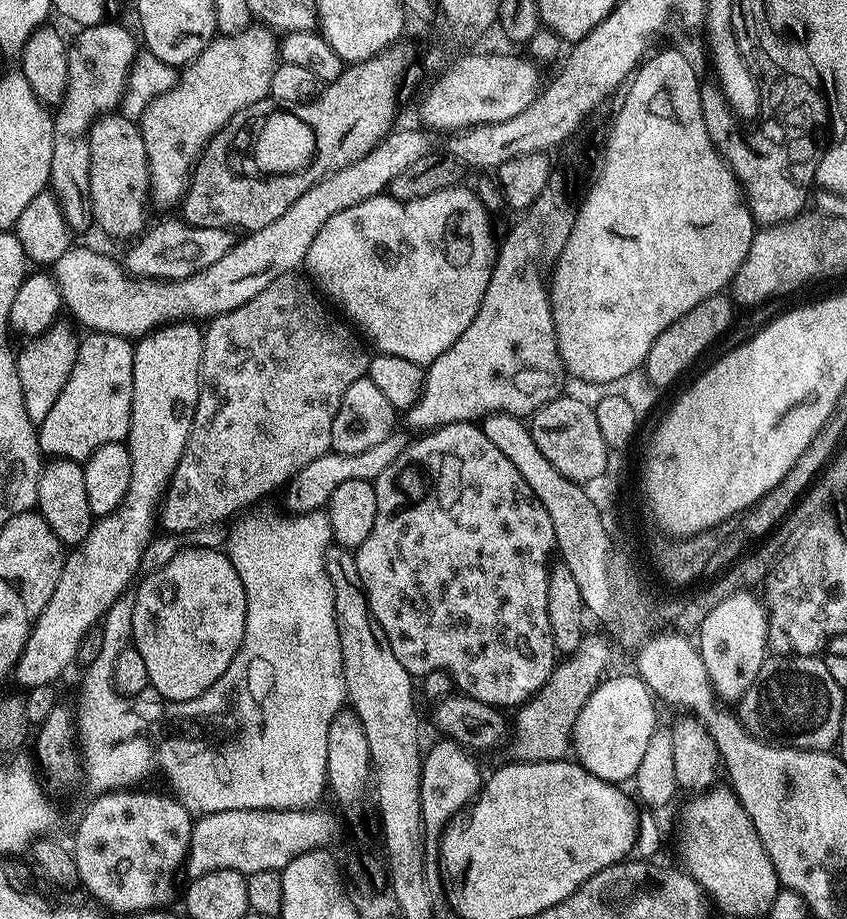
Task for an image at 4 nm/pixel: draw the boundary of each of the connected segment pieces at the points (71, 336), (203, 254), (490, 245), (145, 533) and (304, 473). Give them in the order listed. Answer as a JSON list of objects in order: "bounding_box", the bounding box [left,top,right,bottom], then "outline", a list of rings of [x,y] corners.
[{"bounding_box":[16,322,81,426],"outline":[[[55,322],[49,325],[40,336],[31,337],[25,343],[28,345],[21,352],[19,349],[16,356],[18,382],[22,386],[22,402],[26,402],[26,414],[30,414],[30,422],[37,426],[46,422],[46,414],[50,414],[58,394],[62,394],[62,386],[66,386],[70,370],[74,370],[74,362],[78,358],[81,337],[76,336],[77,329],[71,323],[68,324]]]},{"bounding_box":[126,218,234,280],"outline":[[[183,218],[164,220],[151,228],[152,225],[128,252],[126,268],[131,275],[153,280],[190,278],[190,274],[198,274],[198,270],[206,270],[206,266],[218,262],[234,243],[233,233],[229,229],[194,226]]]},{"bounding_box":[304,186,498,366],"outline":[[[457,186],[438,190],[434,194],[426,194],[426,198],[418,198],[417,200],[396,200],[391,194],[371,196],[366,198],[366,202],[358,202],[358,206],[350,206],[348,210],[334,214],[334,218],[330,218],[330,222],[326,222],[326,226],[322,226],[322,230],[318,230],[314,242],[310,242],[310,248],[304,259],[304,264],[309,272],[307,275],[315,281],[318,288],[318,283],[320,283],[321,289],[319,288],[319,291],[329,301],[332,299],[345,312],[343,315],[359,329],[363,339],[373,349],[376,347],[377,353],[394,358],[406,358],[406,362],[429,366],[443,351],[449,350],[450,346],[453,346],[454,342],[462,337],[463,331],[470,326],[475,315],[478,314],[483,295],[486,294],[486,288],[490,283],[492,267],[495,266],[498,240],[497,237],[492,237],[492,220],[488,217],[491,216],[490,209],[478,199],[471,187],[464,187]]]},{"bounding_box":[14,322,204,689],"outline":[[[192,322],[165,324],[163,328],[158,328],[135,341],[134,398],[126,441],[130,454],[130,486],[126,490],[126,498],[122,498],[120,505],[110,514],[99,517],[84,541],[75,545],[65,555],[58,586],[54,586],[54,594],[50,594],[50,602],[46,602],[42,614],[38,614],[32,633],[28,635],[26,646],[14,669],[14,680],[24,684],[25,689],[47,684],[55,685],[56,679],[68,667],[76,664],[76,655],[82,638],[86,638],[88,631],[103,621],[110,606],[114,606],[114,602],[129,591],[128,583],[132,579],[137,579],[136,572],[141,571],[142,554],[158,528],[160,506],[164,503],[164,496],[168,492],[174,470],[178,470],[178,462],[186,450],[192,419],[198,406],[200,359],[203,349],[204,337],[201,329]]]},{"bounding_box":[288,430,409,513],"outline":[[[393,430],[389,436],[382,438],[382,442],[370,446],[370,450],[362,450],[362,454],[338,454],[329,450],[322,458],[314,458],[310,466],[302,466],[302,470],[298,470],[298,474],[290,481],[288,488],[290,500],[296,507],[293,509],[299,513],[323,509],[334,494],[334,490],[342,486],[342,482],[351,480],[375,482],[382,474],[382,470],[386,470],[386,466],[390,466],[390,462],[394,462],[394,458],[398,458],[398,454],[402,454],[409,443],[409,437],[404,437],[400,430]]]}]

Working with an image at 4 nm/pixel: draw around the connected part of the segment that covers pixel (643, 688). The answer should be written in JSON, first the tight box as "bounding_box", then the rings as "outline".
{"bounding_box":[572,674,658,783],"outline":[[[620,674],[602,680],[587,699],[572,730],[572,748],[577,763],[586,771],[612,783],[631,781],[646,754],[647,743],[658,727],[655,697],[639,675]]]}

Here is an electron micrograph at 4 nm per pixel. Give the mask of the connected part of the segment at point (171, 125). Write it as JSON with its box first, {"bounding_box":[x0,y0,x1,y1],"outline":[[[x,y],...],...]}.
{"bounding_box":[138,26,278,208],"outline":[[[249,26],[241,32],[220,34],[209,40],[202,52],[179,73],[176,85],[152,99],[138,121],[142,142],[146,142],[151,207],[172,208],[183,201],[192,181],[192,170],[204,147],[228,125],[238,110],[254,106],[254,102],[259,100],[269,99],[270,82],[274,78],[277,63],[278,40],[267,27]]]}

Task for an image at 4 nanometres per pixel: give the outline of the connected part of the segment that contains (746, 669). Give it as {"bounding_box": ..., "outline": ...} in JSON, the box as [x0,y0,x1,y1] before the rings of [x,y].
{"bounding_box":[698,590,770,701],"outline":[[[745,590],[719,603],[698,629],[700,657],[706,666],[712,689],[721,701],[740,701],[746,690],[750,690],[750,682],[758,678],[758,670],[762,670],[770,652],[767,611],[763,603],[751,595],[751,591]]]}

